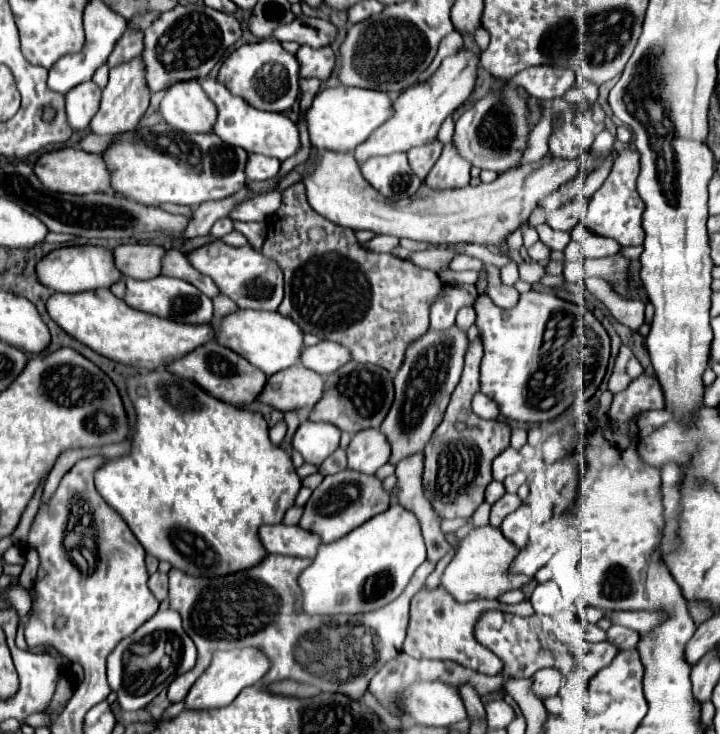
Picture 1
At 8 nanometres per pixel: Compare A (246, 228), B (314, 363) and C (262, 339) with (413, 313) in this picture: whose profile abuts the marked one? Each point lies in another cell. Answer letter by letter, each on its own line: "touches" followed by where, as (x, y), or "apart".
A: touches (265, 236)
B: touches (340, 343)
C: touches (296, 322)

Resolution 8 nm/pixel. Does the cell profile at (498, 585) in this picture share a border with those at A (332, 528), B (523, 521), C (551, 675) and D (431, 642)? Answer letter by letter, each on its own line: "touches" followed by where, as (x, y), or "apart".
A: apart
B: touches (507, 539)
C: apart
D: touches (466, 601)

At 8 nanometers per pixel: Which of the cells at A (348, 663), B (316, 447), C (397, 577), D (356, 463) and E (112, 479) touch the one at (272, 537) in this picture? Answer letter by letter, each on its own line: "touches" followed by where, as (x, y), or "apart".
A: touches (289, 555)
B: apart
C: touches (316, 551)
D: apart
E: touches (258, 535)

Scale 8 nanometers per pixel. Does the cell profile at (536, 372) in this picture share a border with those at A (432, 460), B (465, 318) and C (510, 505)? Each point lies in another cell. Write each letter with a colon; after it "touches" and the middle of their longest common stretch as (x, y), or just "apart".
A: touches (480, 363)
B: touches (474, 315)
C: apart

